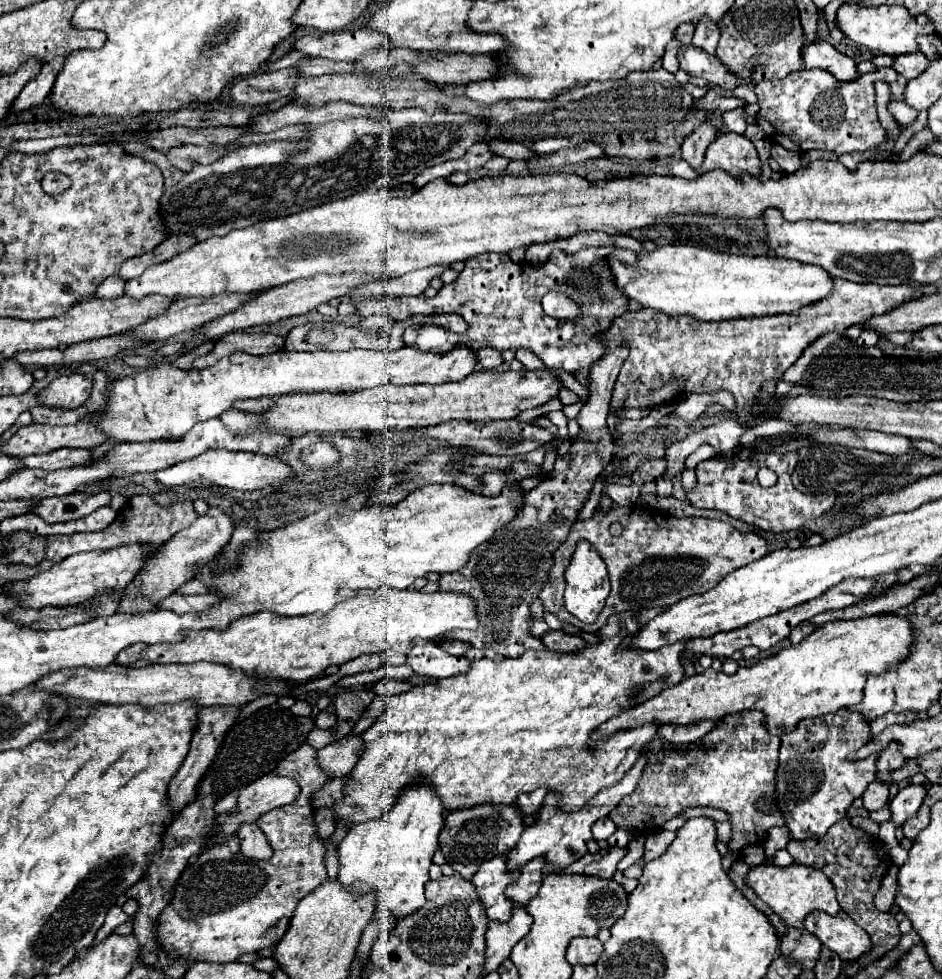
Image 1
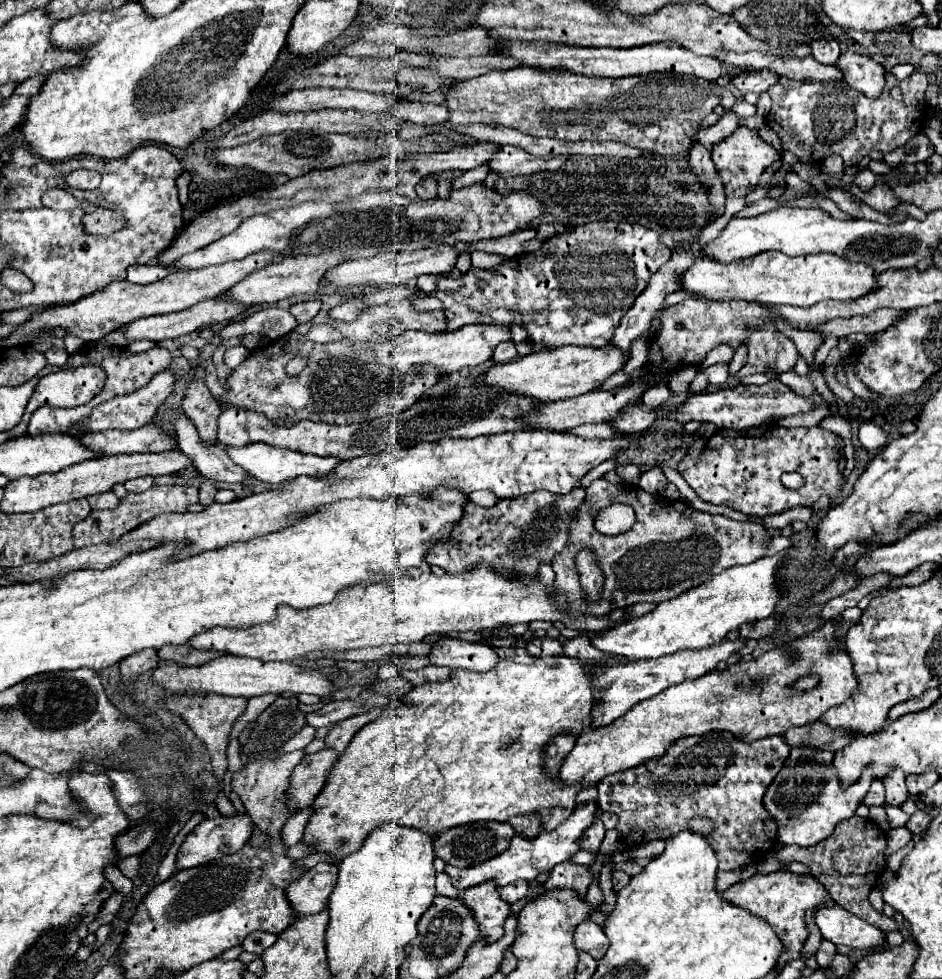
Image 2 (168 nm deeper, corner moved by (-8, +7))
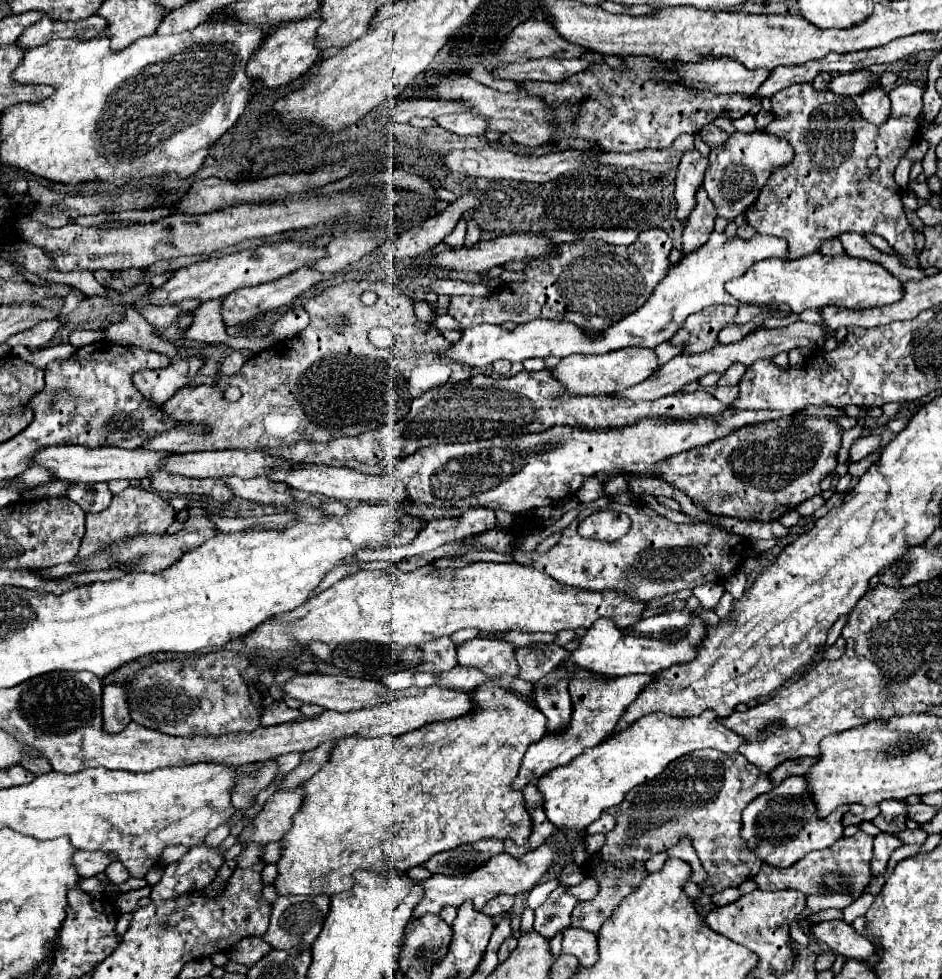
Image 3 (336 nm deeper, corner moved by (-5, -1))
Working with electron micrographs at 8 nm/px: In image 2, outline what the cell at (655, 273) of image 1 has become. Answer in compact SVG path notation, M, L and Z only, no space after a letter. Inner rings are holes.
M764 252L736 264L720 264L698 256L696 264L682 276L682 290L702 294L708 300L746 300L762 304L812 306L820 300L856 300L878 290L876 272L870 264L852 262L836 254L810 254L790 258L782 252Z

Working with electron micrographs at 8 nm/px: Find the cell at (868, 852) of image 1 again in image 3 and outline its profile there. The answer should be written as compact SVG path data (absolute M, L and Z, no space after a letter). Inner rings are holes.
M857 832L855 836L845 836L839 838L833 846L819 850L819 852L811 852L809 856L805 856L803 860L799 860L797 864L793 864L793 868L773 868L769 864L763 864L759 874L753 878L757 882L759 890L785 890L785 888L793 888L799 890L803 894L821 894L827 896L829 888L825 888L825 884L821 884L821 880L827 874L839 874L839 882L845 888L845 894L849 894L853 900L857 900L863 890L867 888L867 884L871 882L873 874L871 874L871 848L873 848L873 836L865 834L865 832Z

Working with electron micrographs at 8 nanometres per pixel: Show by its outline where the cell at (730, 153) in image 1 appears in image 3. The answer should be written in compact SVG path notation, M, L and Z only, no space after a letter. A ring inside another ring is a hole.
M759 130L753 134L735 132L729 136L729 140L723 146L717 146L711 150L703 188L713 200L717 214L733 222L733 218L743 214L757 200L761 188L767 184L773 170L789 164L791 158L793 158L793 148L777 136L759 132Z

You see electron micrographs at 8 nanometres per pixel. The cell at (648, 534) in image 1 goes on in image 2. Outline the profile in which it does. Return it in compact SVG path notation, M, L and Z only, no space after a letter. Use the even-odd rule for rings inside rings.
M594 480L580 508L574 512L574 520L568 528L568 544L564 552L556 554L552 564L556 572L556 586L560 594L558 604L570 604L572 612L588 612L606 616L616 608L636 602L664 602L680 596L682 592L708 582L712 576L736 564L750 564L764 556L772 535L756 522L736 522L726 516L712 516L708 512L694 510L682 500L666 500L644 492L634 484L610 484L606 480ZM614 502L630 504L638 522L624 534L602 536L594 530L596 510ZM584 548L596 552L598 566L604 572L604 586L600 600L586 604L584 590L580 586L580 574L576 570L576 554Z

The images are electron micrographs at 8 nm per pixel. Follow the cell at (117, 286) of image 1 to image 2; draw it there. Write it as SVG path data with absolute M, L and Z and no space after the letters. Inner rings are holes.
M132 266L128 268L128 276L126 280L130 282L136 282L136 284L150 284L150 282L156 282L160 278L164 278L168 274L168 268L164 266Z

